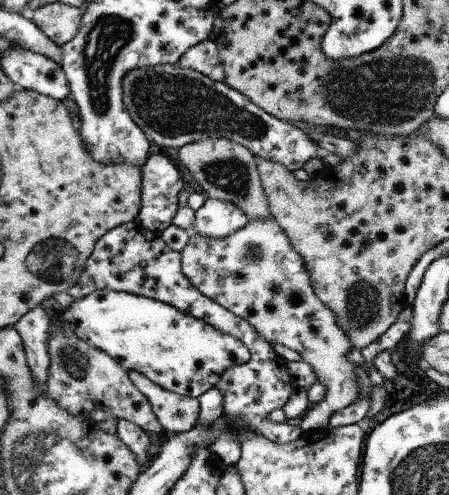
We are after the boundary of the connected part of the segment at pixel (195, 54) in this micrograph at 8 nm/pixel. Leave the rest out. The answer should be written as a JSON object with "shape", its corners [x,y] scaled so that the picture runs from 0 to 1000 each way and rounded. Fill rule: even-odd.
{"shape":[[[468,77],[428,93],[401,115],[396,127],[403,135],[437,141],[477,164],[494,166],[503,158],[486,97]]]}

